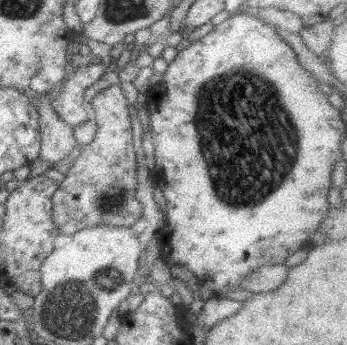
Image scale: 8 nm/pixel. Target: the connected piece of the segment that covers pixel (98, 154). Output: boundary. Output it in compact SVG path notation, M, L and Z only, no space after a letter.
M118 85L99 89L89 103L91 117L97 126L94 140L77 149L72 167L53 195L52 218L59 234L74 234L82 228L100 225L132 227L142 216L143 207L136 199L138 160L134 152L134 145L132 145L132 125L127 103L125 93Z

